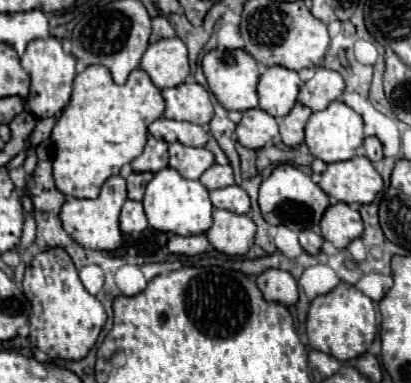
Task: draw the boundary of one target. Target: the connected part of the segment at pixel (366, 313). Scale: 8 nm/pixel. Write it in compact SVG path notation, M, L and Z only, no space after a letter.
M342 282L338 288L324 296L316 296L308 310L306 334L312 348L334 356L340 362L348 362L352 358L362 356L372 346L378 334L378 320L374 302L368 300L358 288Z

